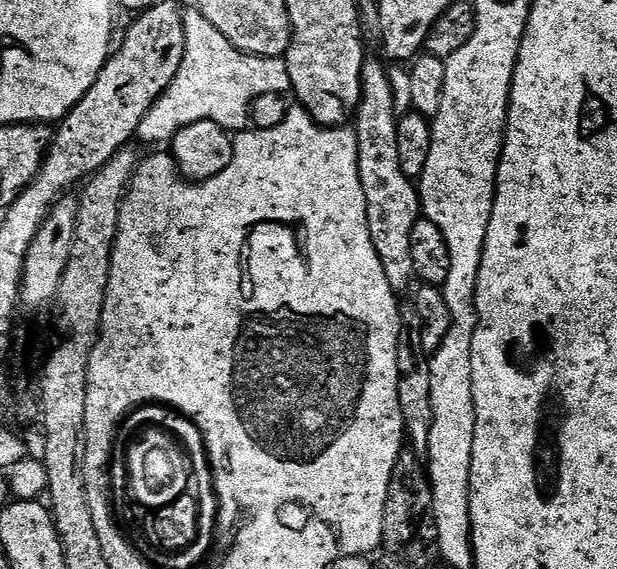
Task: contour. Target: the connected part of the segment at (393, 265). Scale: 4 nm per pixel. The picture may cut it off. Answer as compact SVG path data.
M365 58L354 130L358 141L358 177L362 181L362 193L366 193L366 221L370 225L370 237L374 241L374 249L378 249L378 261L382 261L386 281L390 281L397 293L404 293L414 283L410 232L422 217L422 208L417 184L403 175L398 159L398 112L388 73L389 68L383 67L378 60Z

